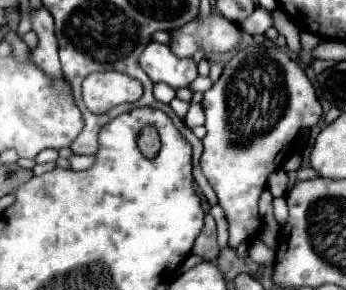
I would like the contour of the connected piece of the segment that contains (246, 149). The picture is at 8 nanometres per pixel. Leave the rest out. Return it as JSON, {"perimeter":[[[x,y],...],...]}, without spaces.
{"perimeter":[[[249,46],[233,54],[229,64],[223,68],[221,78],[203,94],[201,106],[205,110],[207,136],[203,138],[201,170],[213,190],[217,192],[219,206],[225,210],[229,228],[229,248],[237,250],[241,242],[251,242],[263,228],[263,220],[257,210],[257,200],[267,186],[271,172],[283,166],[283,160],[291,152],[291,144],[301,128],[311,128],[321,118],[321,104],[315,96],[315,88],[305,76],[299,62],[291,60],[277,46]]]}

